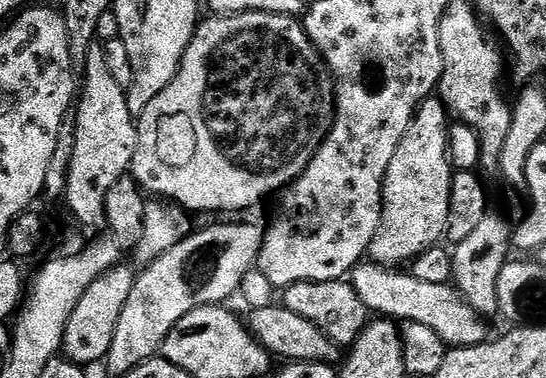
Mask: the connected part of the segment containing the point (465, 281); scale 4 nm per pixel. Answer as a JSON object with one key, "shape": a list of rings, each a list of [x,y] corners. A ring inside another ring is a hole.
{"shape":[[[487,211],[482,214],[480,223],[476,223],[476,227],[472,227],[472,231],[463,241],[452,249],[450,275],[453,288],[458,296],[464,298],[480,316],[487,319],[499,316],[496,283],[508,260],[506,248],[509,250],[511,245],[511,222],[502,221],[500,214]]]}

